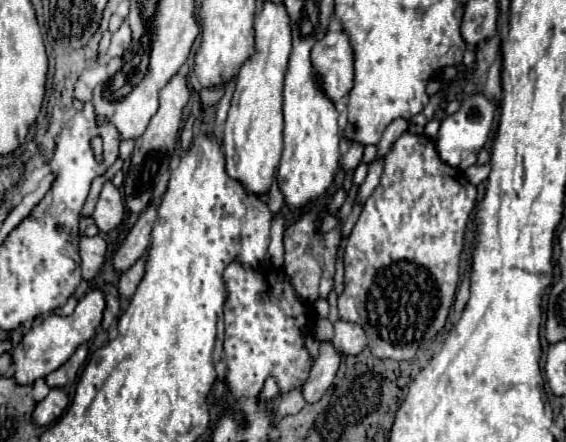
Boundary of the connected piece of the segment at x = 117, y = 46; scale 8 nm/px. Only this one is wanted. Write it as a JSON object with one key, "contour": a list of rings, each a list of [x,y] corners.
{"contour":[[[123,21],[123,25],[113,33],[107,53],[109,57],[121,57],[129,45],[131,45],[131,29],[129,29],[129,23]]]}

